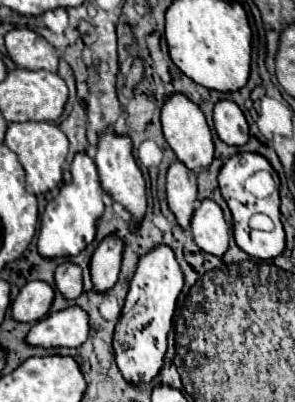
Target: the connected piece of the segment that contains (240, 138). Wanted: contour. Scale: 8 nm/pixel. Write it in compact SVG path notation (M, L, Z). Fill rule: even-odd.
M223 99L215 105L213 123L215 123L215 131L223 143L241 147L249 141L249 125L245 121L245 115L233 101Z

